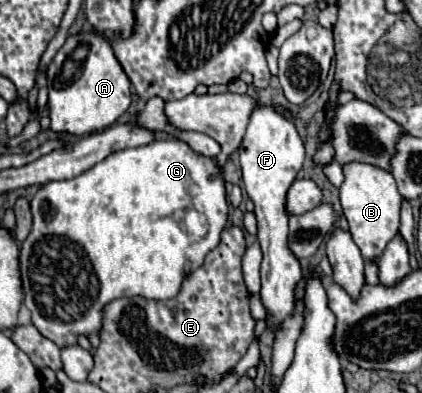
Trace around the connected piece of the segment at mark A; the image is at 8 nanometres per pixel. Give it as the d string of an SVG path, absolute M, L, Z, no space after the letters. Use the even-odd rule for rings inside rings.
M84 25L78 33L70 35L64 47L54 55L48 65L48 89L50 89L50 129L56 133L94 133L110 127L130 107L130 79L122 65L114 57L112 41L100 35L98 29ZM86 45L88 53L82 61L74 59L74 51Z

